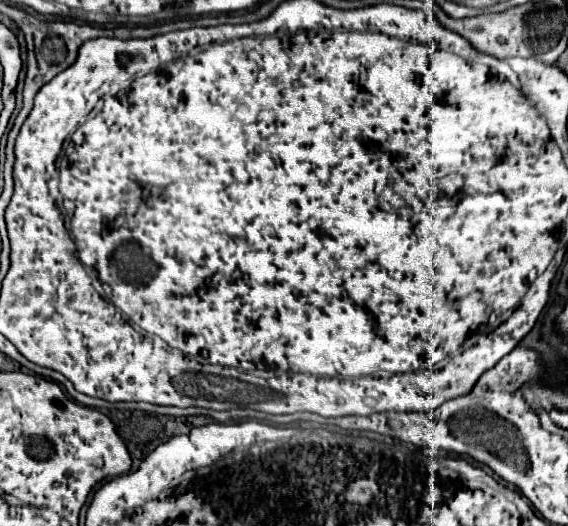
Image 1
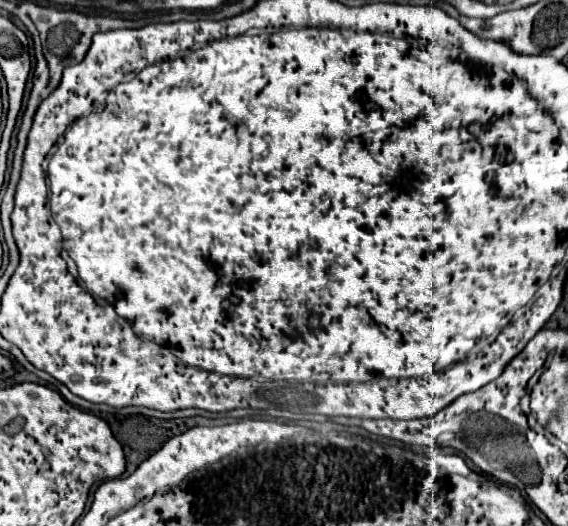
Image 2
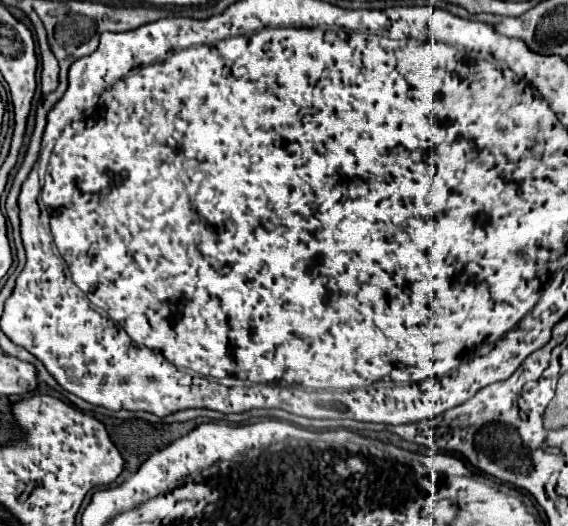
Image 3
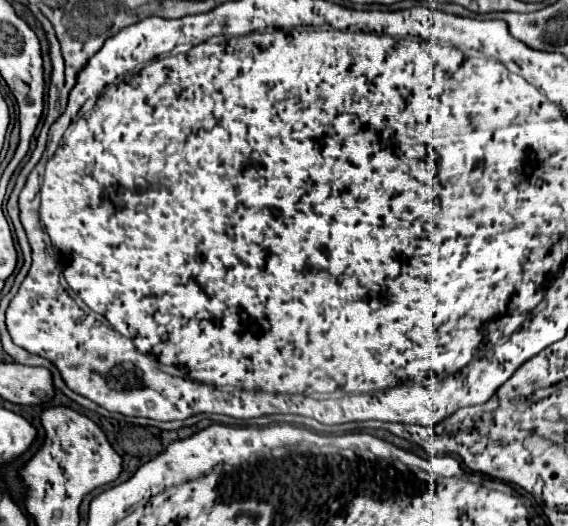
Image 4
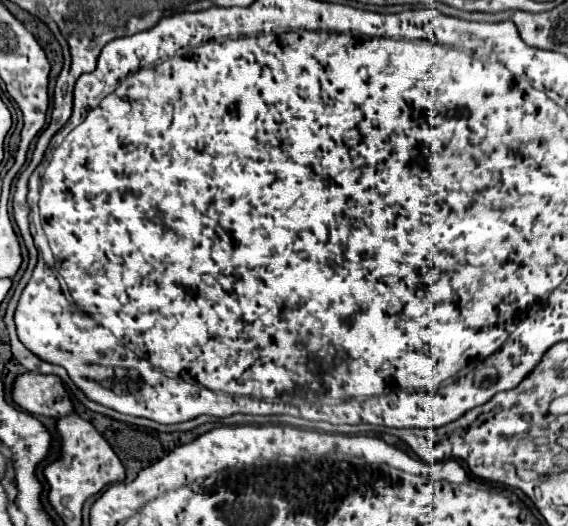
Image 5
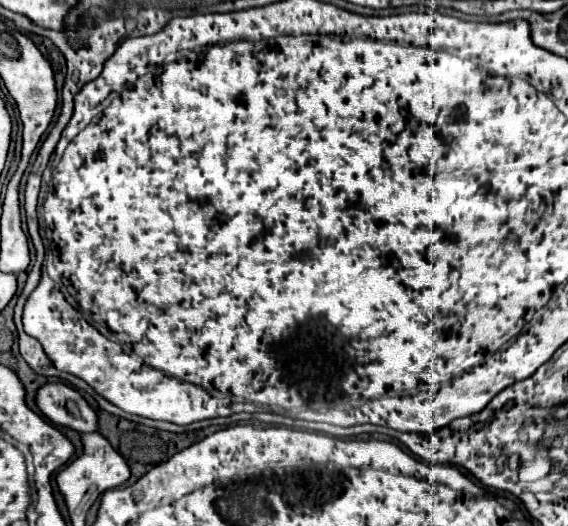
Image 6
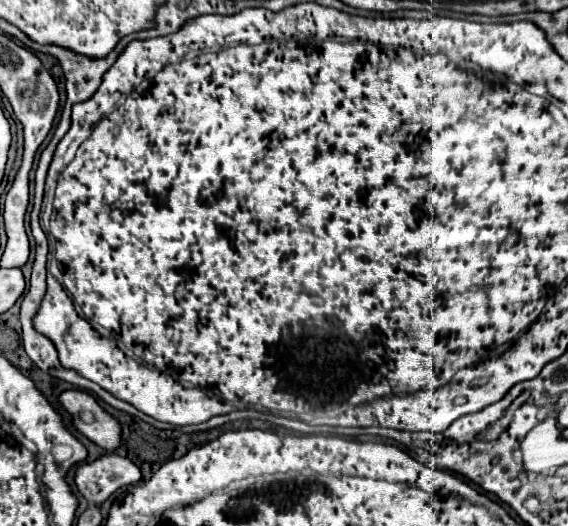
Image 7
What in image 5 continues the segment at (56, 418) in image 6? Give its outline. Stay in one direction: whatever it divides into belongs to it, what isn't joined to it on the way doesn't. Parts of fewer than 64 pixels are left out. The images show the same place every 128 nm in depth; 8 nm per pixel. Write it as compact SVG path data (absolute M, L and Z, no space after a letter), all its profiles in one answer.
M24 372L14 378L12 400L26 412L34 416L60 418L62 414L72 414L72 402L54 374Z

